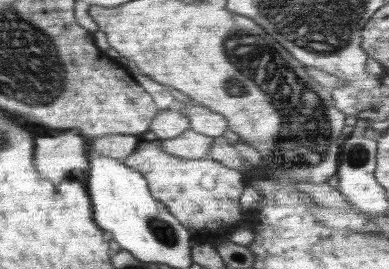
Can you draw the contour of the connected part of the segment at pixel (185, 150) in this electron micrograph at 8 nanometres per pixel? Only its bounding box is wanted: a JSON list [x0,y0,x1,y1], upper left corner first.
[158,129,214,159]

